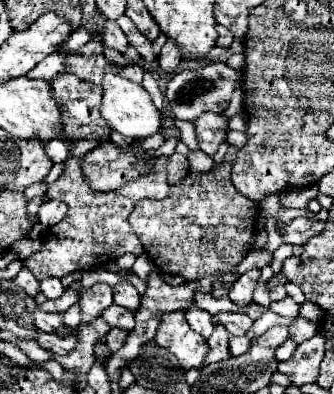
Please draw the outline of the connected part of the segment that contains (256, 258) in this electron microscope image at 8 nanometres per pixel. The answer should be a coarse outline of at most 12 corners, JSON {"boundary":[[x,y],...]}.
{"boundary":[[254,250],[234,270],[234,280],[248,268],[264,268],[272,262],[266,250]]}

